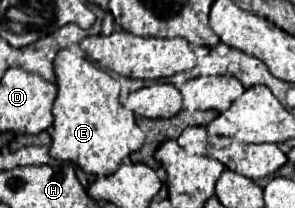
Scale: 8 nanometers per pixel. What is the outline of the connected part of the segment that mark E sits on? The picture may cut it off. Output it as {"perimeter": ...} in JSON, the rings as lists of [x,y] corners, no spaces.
{"perimeter":[[[61,50],[55,56],[55,74],[57,74],[57,102],[61,110],[55,114],[53,132],[51,132],[51,158],[69,160],[81,166],[87,174],[109,176],[113,174],[121,160],[131,152],[137,152],[145,134],[135,124],[133,112],[123,110],[119,102],[119,82],[101,70],[95,62],[89,62],[85,56],[77,56],[69,50]]]}

